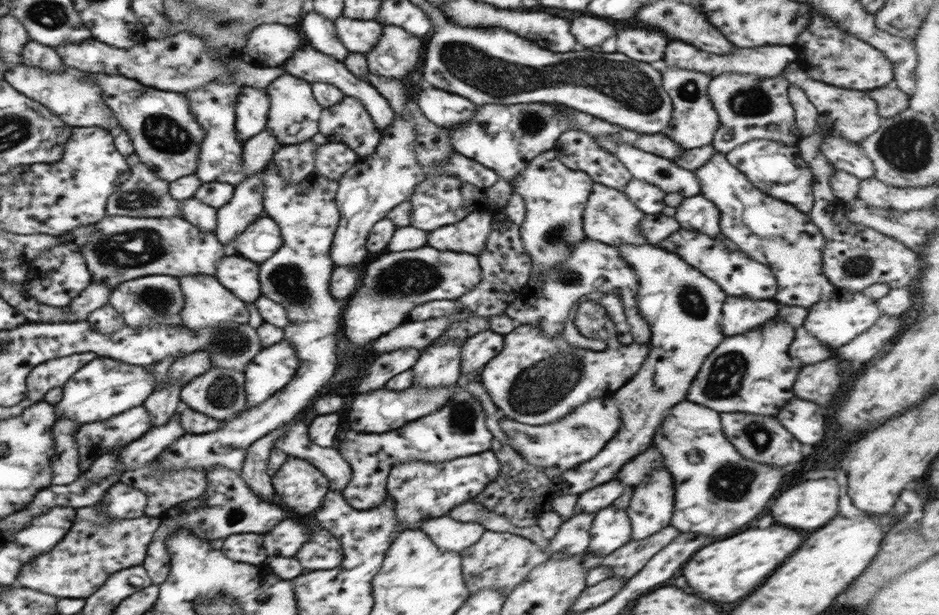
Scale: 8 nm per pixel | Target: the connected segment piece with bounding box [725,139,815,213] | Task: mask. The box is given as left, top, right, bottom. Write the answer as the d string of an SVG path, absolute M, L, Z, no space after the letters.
M754 139L736 146L725 154L725 158L762 192L795 206L800 212L809 213L813 209L814 175L804 158L801 158L799 145L788 146L773 140Z

